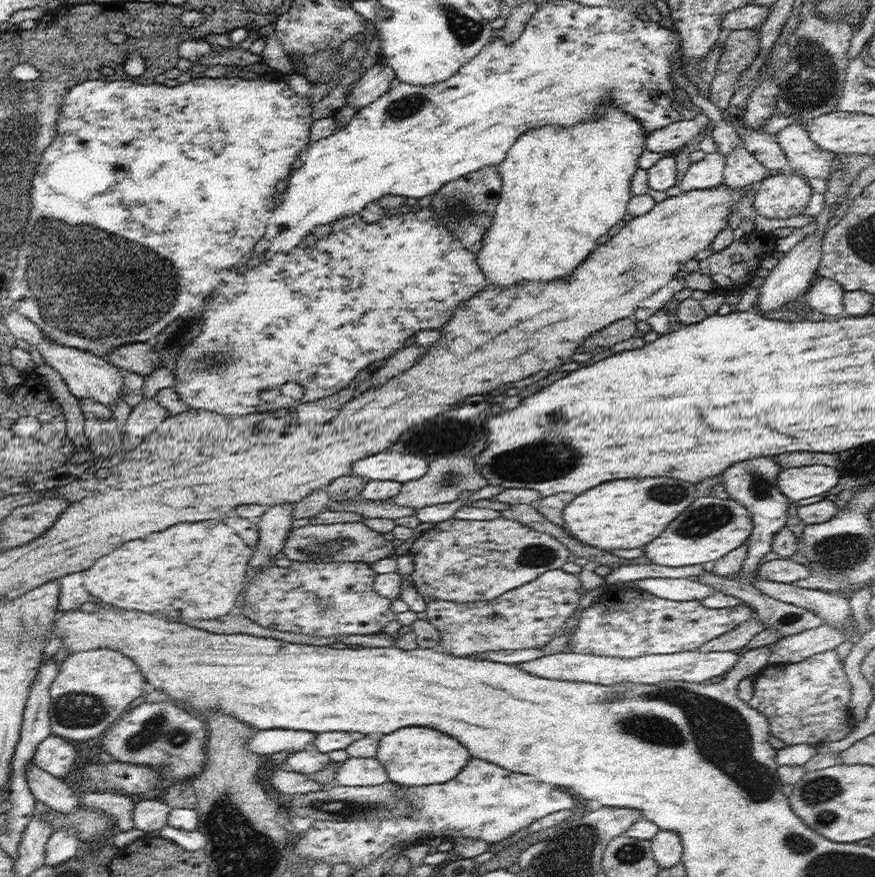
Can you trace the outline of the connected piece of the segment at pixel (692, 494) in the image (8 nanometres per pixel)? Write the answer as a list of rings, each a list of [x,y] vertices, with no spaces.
[[[674,478],[612,480],[590,488],[565,506],[564,525],[579,541],[605,551],[646,546],[648,542],[658,538],[666,530],[666,526],[688,504],[694,502],[696,496],[696,490],[690,482],[680,482]]]

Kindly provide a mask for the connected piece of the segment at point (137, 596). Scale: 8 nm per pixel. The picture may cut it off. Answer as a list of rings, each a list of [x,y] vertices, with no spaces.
[[[204,520],[204,522],[196,522],[196,524],[176,524],[164,532],[154,532],[150,538],[146,540],[132,540],[132,542],[126,542],[122,544],[116,552],[96,560],[92,564],[92,568],[87,568],[83,574],[83,585],[86,587],[86,590],[89,590],[89,593],[96,601],[106,602],[108,605],[114,607],[126,608],[126,610],[142,610],[142,612],[155,613],[158,610],[162,610],[162,614],[166,612],[168,606],[176,606],[176,602],[184,602],[184,608],[192,608],[192,614],[185,614],[186,617],[192,620],[212,620],[213,618],[220,618],[220,616],[226,616],[226,614],[234,613],[236,604],[240,595],[245,590],[247,586],[247,575],[249,573],[248,563],[251,557],[253,556],[253,549],[250,548],[232,528],[228,528],[224,522],[220,520]]]

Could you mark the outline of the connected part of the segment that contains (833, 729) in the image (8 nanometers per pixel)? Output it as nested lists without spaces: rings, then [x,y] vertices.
[[[834,648],[800,663],[768,665],[753,679],[753,697],[747,703],[766,716],[771,734],[785,746],[836,742],[856,723],[849,707],[851,684]]]

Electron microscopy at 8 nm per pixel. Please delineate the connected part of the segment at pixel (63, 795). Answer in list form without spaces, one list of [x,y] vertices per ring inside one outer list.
[[[33,762],[27,768],[27,781],[35,799],[56,812],[72,814],[80,805],[80,796],[72,788]]]

